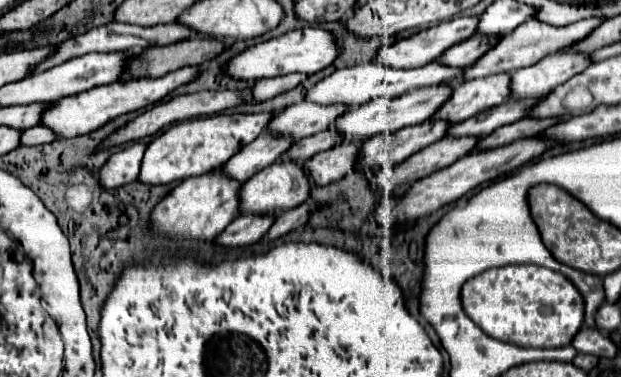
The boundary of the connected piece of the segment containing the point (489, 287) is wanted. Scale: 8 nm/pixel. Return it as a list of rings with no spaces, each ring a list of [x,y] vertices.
[[[510,265],[484,271],[462,287],[466,315],[490,337],[520,347],[556,349],[572,343],[584,323],[584,297],[558,271],[538,265]]]

